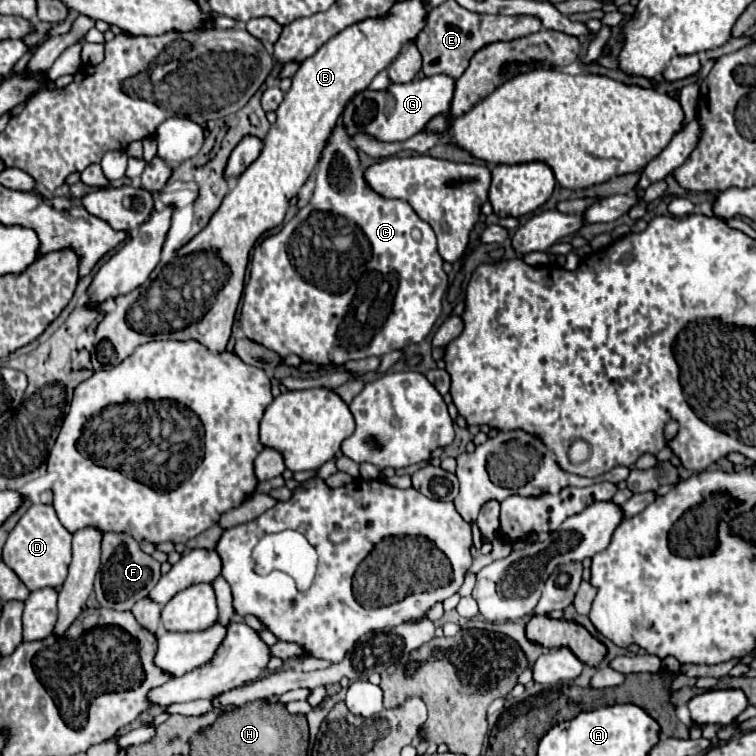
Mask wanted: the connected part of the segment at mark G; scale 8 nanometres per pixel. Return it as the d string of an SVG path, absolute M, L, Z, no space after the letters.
M445 74L415 80L409 84L391 84L391 100L387 90L365 90L349 100L349 104L343 110L343 122L351 136L355 136L357 132L367 132L383 142L407 140L421 132L421 128L425 128L425 124L433 120L437 112L445 112L445 108L449 108L449 100L453 100L453 84L455 78Z

